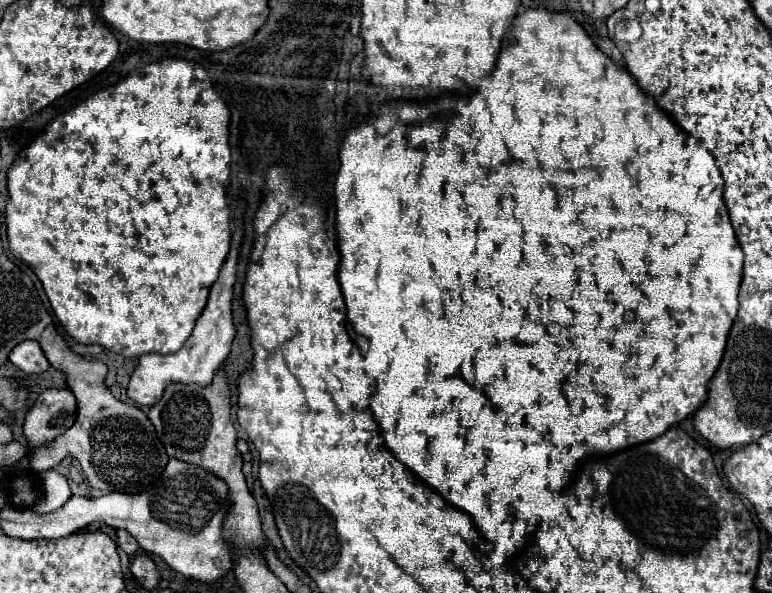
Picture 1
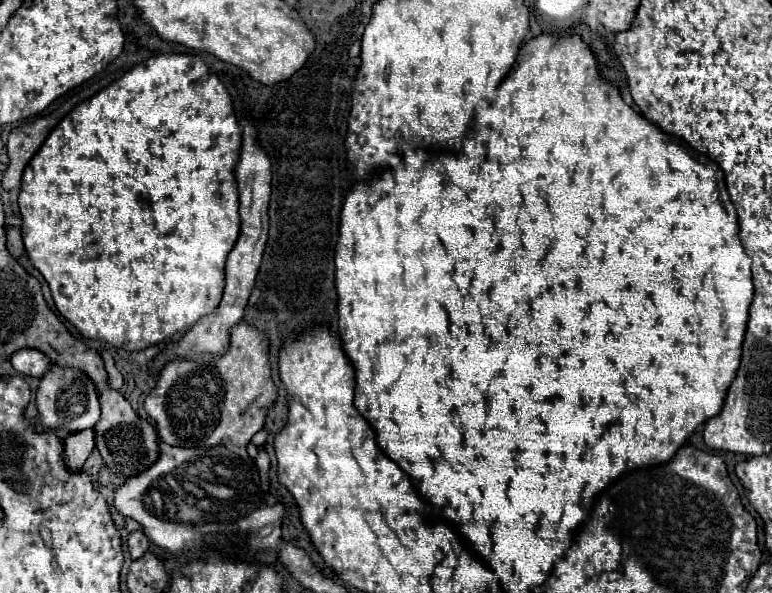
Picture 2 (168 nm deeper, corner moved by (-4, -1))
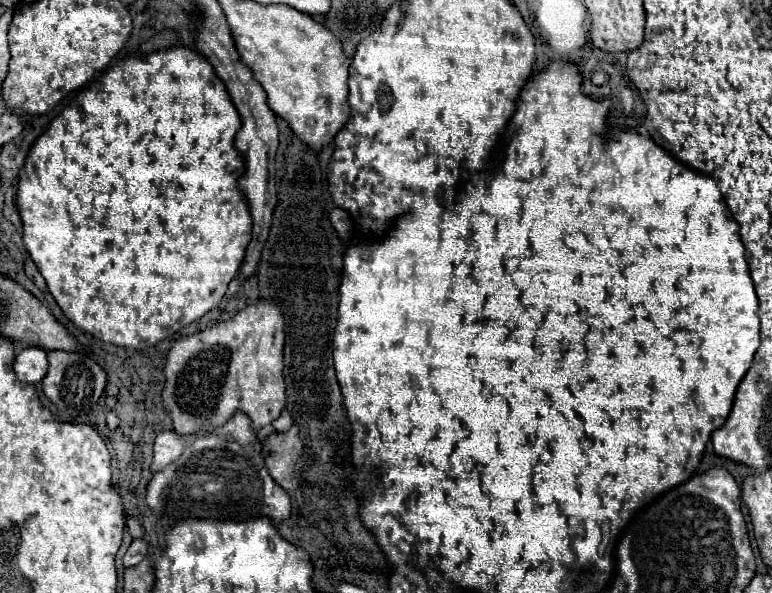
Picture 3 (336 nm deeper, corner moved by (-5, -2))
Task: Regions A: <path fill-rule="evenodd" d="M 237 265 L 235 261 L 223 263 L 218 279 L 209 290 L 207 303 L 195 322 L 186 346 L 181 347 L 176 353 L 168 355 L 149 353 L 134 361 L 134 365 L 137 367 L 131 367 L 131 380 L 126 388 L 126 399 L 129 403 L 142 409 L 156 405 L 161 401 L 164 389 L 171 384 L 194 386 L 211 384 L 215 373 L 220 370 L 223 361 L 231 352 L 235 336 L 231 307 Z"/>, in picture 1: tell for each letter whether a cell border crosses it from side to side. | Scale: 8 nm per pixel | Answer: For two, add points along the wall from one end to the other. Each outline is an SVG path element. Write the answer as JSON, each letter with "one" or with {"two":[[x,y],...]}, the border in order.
{"A":"one"}

